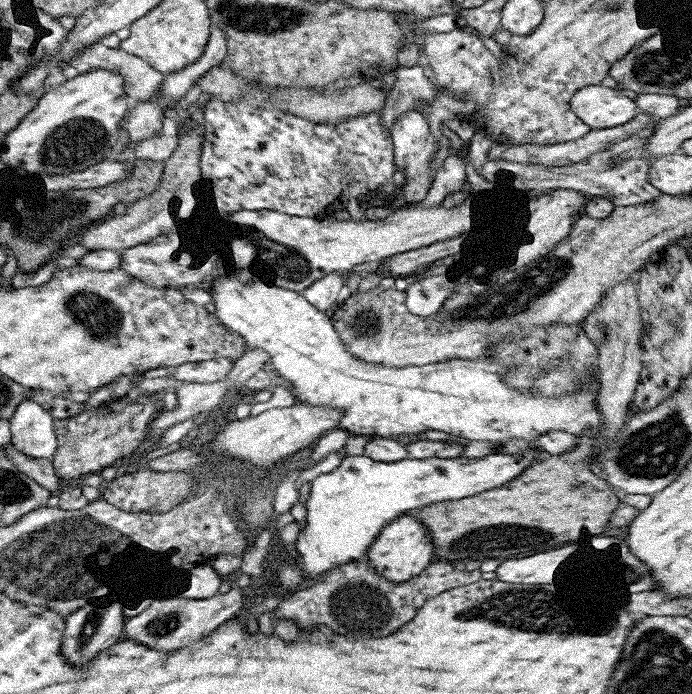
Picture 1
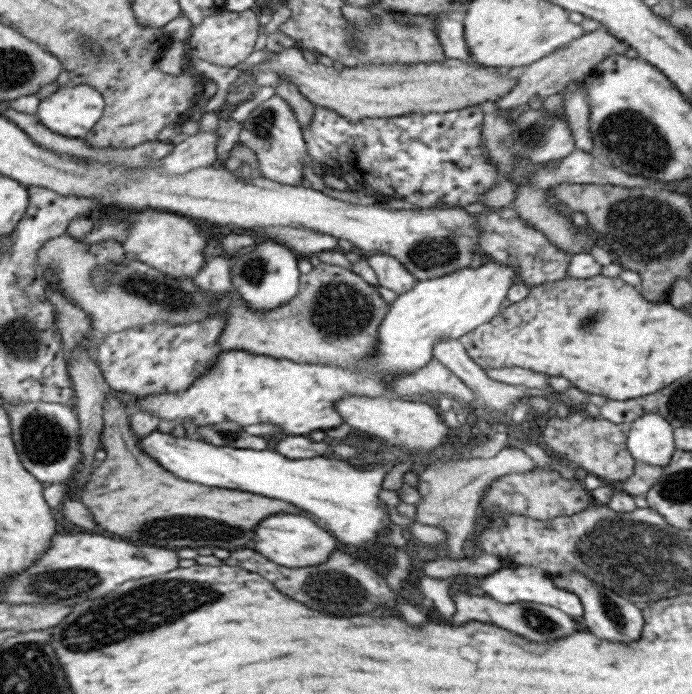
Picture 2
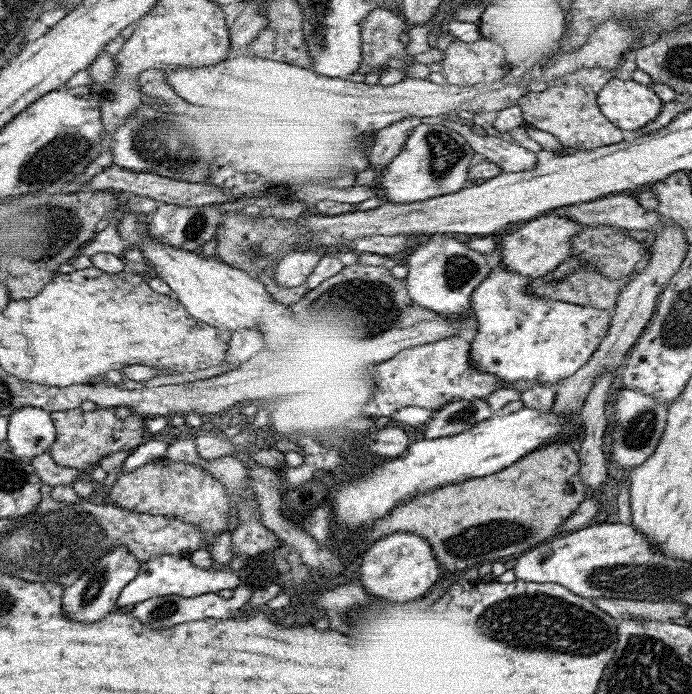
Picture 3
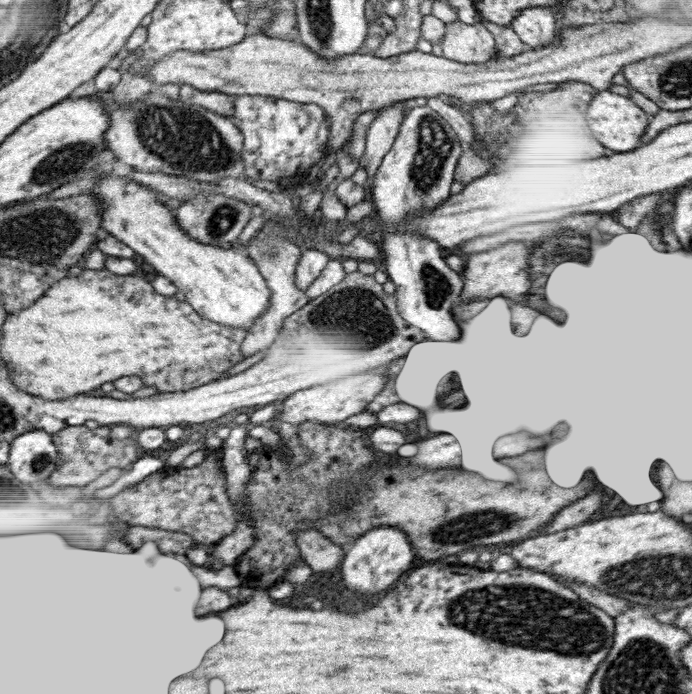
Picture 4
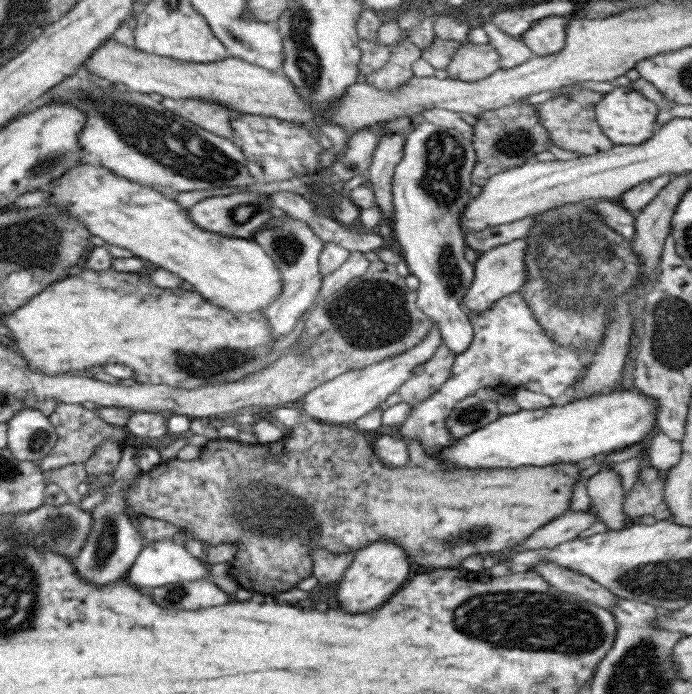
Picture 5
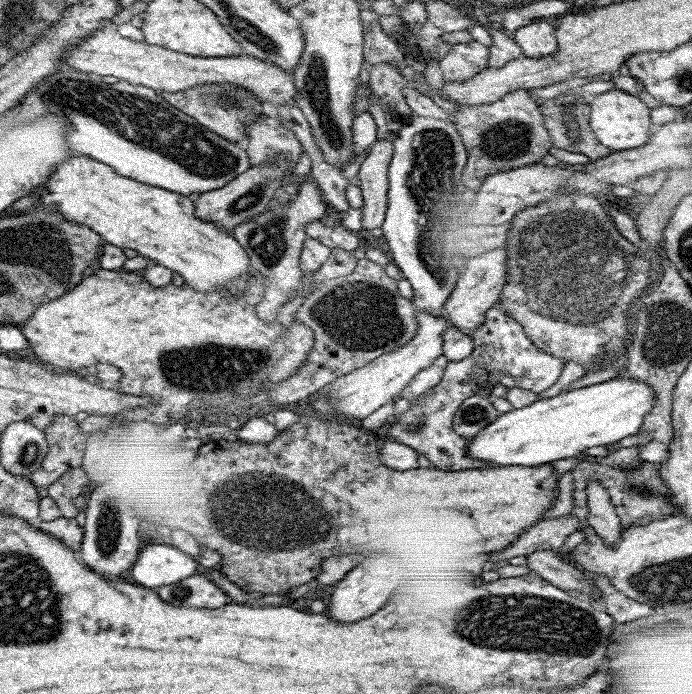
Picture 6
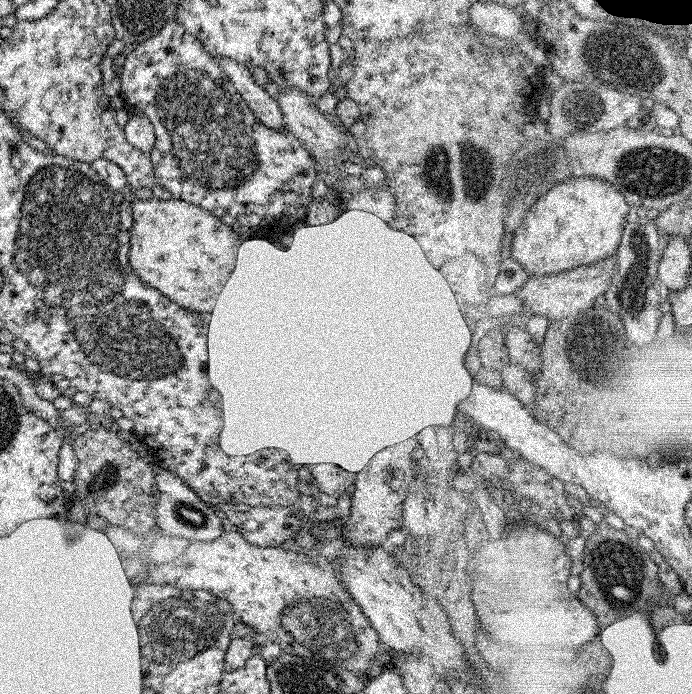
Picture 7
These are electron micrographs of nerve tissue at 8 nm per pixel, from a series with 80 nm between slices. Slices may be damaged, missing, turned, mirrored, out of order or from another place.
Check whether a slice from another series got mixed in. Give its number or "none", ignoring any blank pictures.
7

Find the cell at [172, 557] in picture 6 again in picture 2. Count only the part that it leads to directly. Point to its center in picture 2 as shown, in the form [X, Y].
[515, 583]

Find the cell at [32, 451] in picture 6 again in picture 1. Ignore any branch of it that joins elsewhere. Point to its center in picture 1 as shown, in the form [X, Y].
[32, 430]

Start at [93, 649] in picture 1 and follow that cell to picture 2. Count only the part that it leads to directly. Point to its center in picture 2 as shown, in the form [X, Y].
[612, 618]

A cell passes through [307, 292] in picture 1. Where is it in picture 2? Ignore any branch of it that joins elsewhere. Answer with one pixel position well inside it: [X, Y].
[392, 275]

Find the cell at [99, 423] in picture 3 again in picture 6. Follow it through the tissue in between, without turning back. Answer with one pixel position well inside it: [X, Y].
[65, 443]

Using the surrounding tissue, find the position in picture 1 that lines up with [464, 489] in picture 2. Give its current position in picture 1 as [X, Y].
[236, 485]

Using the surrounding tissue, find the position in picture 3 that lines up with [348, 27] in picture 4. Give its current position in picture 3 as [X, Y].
[349, 57]

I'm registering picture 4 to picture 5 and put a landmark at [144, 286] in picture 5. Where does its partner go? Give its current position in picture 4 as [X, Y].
[140, 290]

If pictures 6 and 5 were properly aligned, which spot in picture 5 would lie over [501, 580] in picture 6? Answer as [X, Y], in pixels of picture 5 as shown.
[497, 578]

